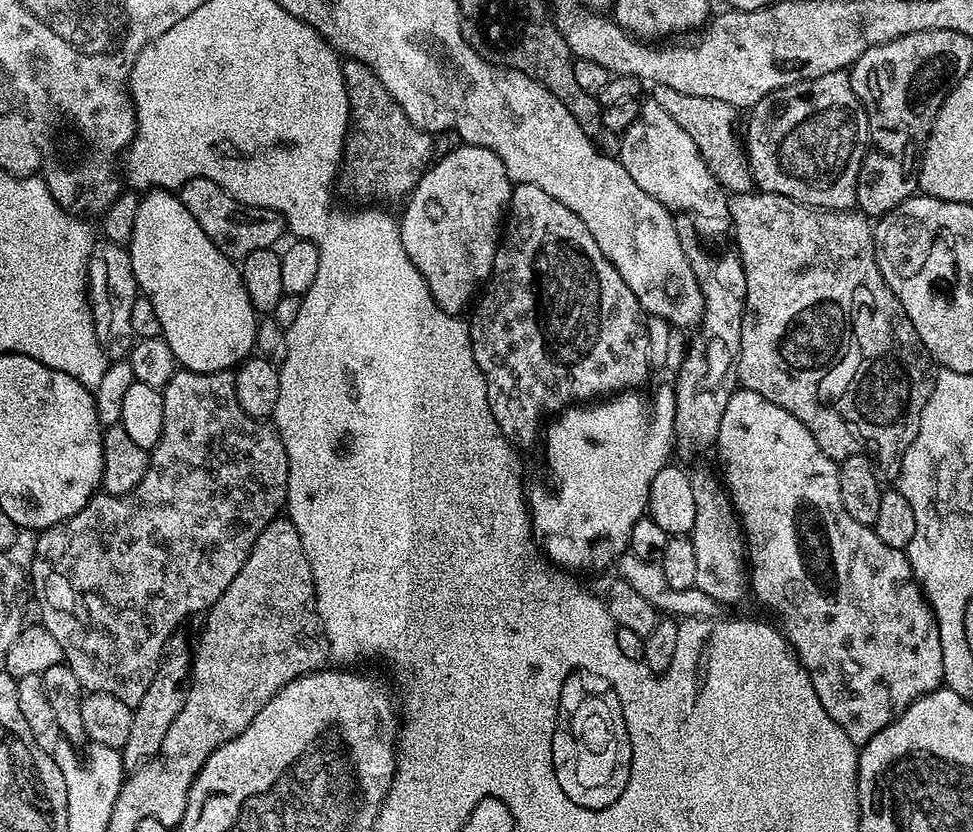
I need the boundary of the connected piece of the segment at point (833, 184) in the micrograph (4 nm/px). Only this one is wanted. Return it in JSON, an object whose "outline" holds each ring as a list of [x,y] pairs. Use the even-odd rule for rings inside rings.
{"outline":[[[847,71],[831,72],[822,74],[813,80],[799,80],[797,84],[791,84],[785,88],[774,90],[766,94],[747,113],[748,116],[748,136],[746,132],[746,151],[748,154],[748,165],[752,170],[752,179],[755,187],[762,192],[788,196],[791,200],[796,200],[800,204],[807,204],[810,208],[828,208],[831,212],[847,212],[856,208],[856,183],[860,167],[864,161],[864,151],[867,150],[868,143],[868,116],[864,112],[864,107],[860,104],[858,94],[854,94],[852,89],[852,78]]]}

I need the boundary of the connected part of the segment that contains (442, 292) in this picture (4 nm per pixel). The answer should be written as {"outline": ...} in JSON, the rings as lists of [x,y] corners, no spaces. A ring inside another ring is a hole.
{"outline":[[[461,143],[459,147],[453,152],[446,153],[441,160],[439,157],[429,167],[407,197],[403,205],[404,217],[401,215],[398,220],[400,241],[410,262],[414,262],[418,274],[422,274],[437,306],[443,312],[453,314],[463,313],[463,308],[468,303],[469,305],[473,303],[482,285],[491,277],[496,250],[502,239],[502,221],[505,219],[508,201],[512,199],[514,187],[498,154],[473,144]]]}

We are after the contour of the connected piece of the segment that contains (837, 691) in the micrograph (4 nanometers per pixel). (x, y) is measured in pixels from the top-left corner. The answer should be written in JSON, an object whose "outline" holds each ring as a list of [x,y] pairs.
{"outline":[[[746,387],[732,393],[722,414],[722,426],[718,426],[714,452],[720,455],[720,468],[724,471],[722,483],[732,498],[732,505],[736,507],[736,515],[744,529],[746,560],[750,565],[751,595],[756,595],[770,611],[776,612],[778,627],[788,639],[788,646],[799,658],[800,665],[810,674],[810,682],[814,682],[814,694],[818,694],[818,702],[822,702],[826,714],[830,714],[830,718],[834,718],[834,722],[838,722],[838,726],[846,730],[846,738],[850,738],[850,742],[863,746],[918,697],[925,696],[927,692],[935,692],[944,684],[942,642],[938,634],[936,615],[913,577],[907,551],[886,546],[886,542],[878,538],[875,527],[854,522],[854,518],[846,514],[846,506],[842,506],[842,494],[838,494],[840,469],[837,461],[831,460],[820,449],[818,442],[814,442],[814,434],[810,434],[810,430],[806,430],[806,426],[802,426],[802,422],[798,422],[794,414],[782,410],[782,406],[774,406],[774,402],[762,398],[762,394],[751,392]]]}

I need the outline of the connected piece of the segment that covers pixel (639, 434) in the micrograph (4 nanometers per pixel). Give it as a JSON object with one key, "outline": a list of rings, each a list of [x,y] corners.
{"outline":[[[671,387],[658,389],[656,392],[656,401],[653,402],[652,408],[640,395],[641,393],[639,391],[629,390],[613,395],[611,398],[601,398],[595,402],[585,402],[579,406],[566,408],[547,425],[548,472],[552,475],[553,492],[543,492],[540,488],[536,488],[532,492],[531,489],[531,491],[527,493],[526,499],[532,518],[532,530],[538,537],[539,543],[542,545],[543,555],[547,557],[555,567],[561,570],[571,570],[573,573],[576,573],[582,571],[583,568],[611,569],[614,562],[619,560],[625,552],[629,551],[628,539],[630,538],[630,530],[634,530],[634,522],[638,522],[641,516],[645,515],[648,507],[650,484],[654,482],[654,476],[658,474],[658,470],[665,468],[673,459],[672,444],[675,445],[677,443],[675,391],[673,391]]]}

